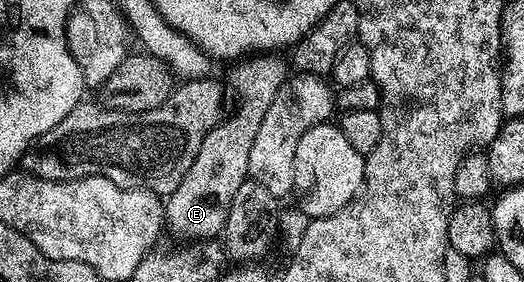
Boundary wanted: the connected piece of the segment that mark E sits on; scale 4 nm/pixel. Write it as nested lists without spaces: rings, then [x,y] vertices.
[[[259,53],[253,57],[243,58],[235,62],[230,71],[230,83],[242,95],[242,108],[235,115],[230,114],[204,137],[204,145],[200,145],[200,153],[196,153],[196,161],[188,165],[188,173],[179,183],[175,183],[174,191],[164,203],[164,223],[174,235],[179,235],[182,241],[210,241],[221,236],[226,229],[228,209],[232,209],[232,197],[236,197],[236,189],[244,185],[250,173],[250,154],[252,141],[260,129],[260,121],[264,121],[264,113],[268,113],[268,105],[276,101],[276,93],[288,78],[288,63],[274,53]]]

